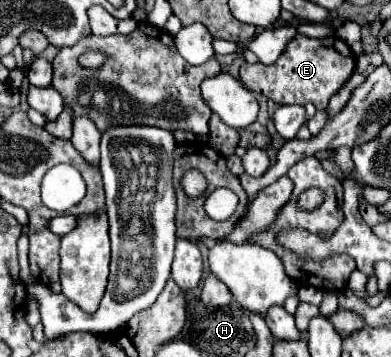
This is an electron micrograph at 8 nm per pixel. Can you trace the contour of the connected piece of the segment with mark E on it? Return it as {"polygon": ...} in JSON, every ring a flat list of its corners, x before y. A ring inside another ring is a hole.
{"polygon":[[297,34,285,46,283,54,269,66,265,64,243,64,239,70,241,82,245,88,267,96,277,104,299,104,305,106,313,102,319,110,327,108,329,98,349,80,355,70,355,58,351,48,339,38,327,38,327,46,323,40,313,40,303,34]]}

